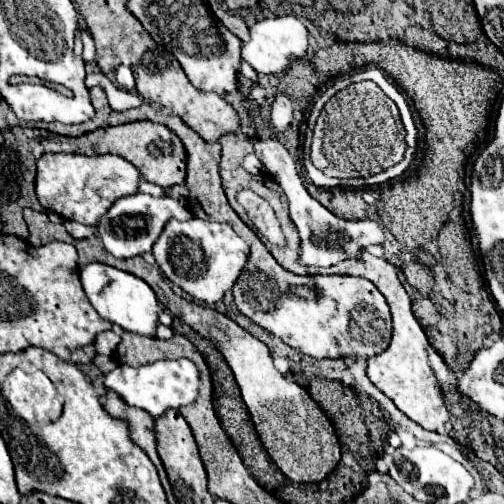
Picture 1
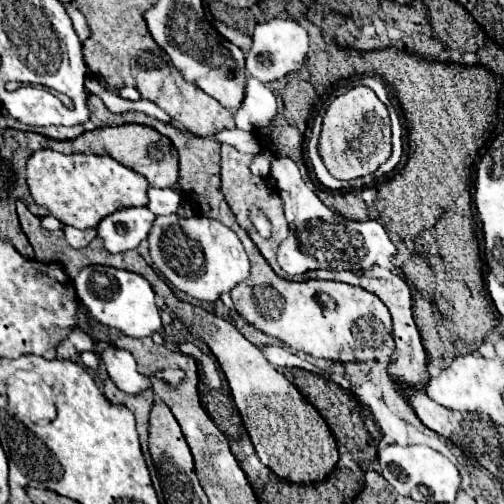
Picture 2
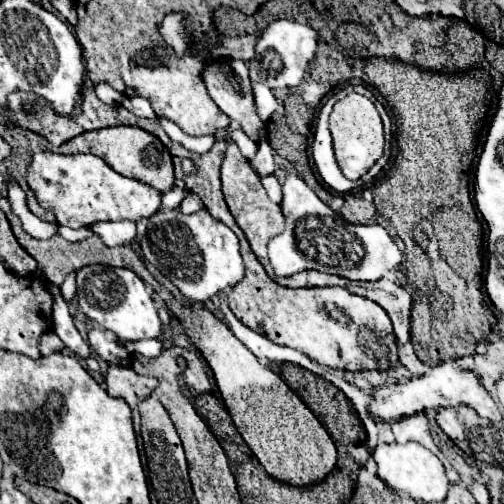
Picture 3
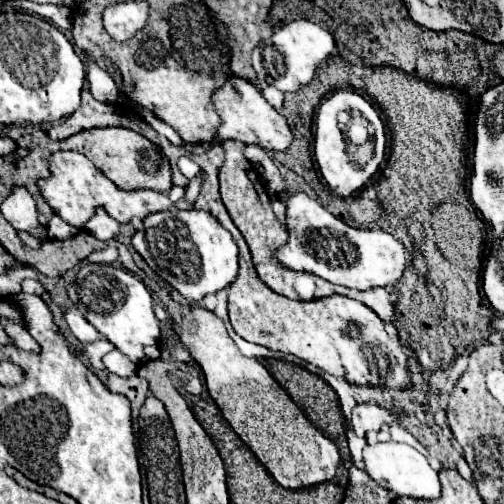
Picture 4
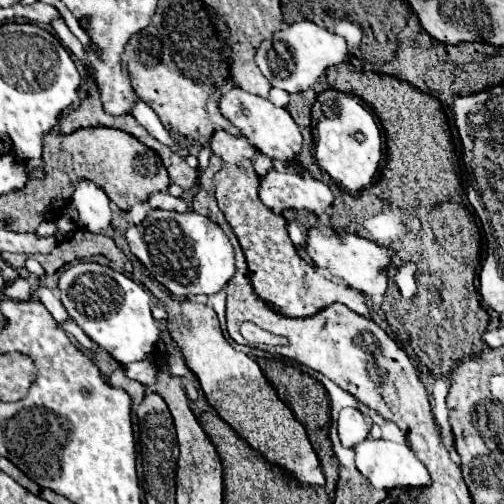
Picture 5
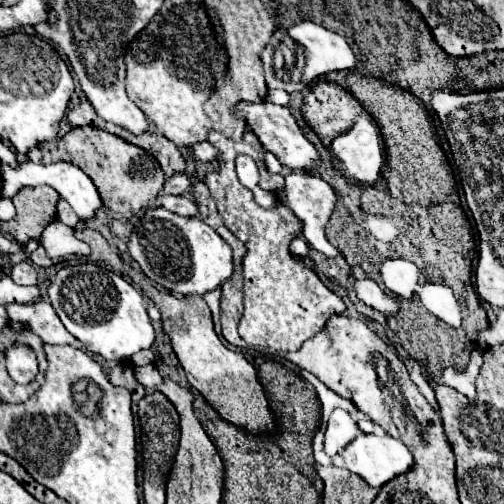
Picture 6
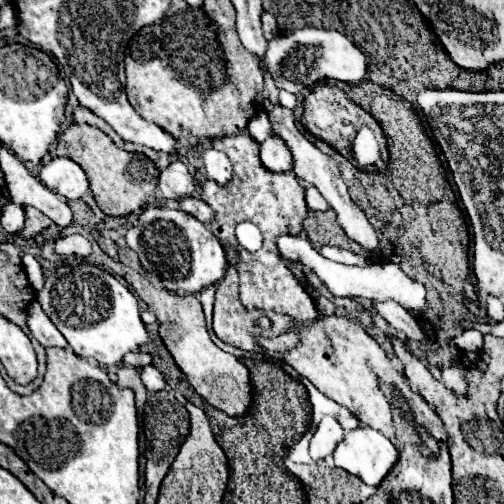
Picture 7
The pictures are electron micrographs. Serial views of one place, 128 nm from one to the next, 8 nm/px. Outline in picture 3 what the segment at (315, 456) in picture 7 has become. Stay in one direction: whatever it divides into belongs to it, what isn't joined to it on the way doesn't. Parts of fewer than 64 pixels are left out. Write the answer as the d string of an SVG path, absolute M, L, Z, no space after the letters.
M448 362L434 366L428 374L424 374L424 376L420 376L416 380L406 380L406 382L398 382L398 384L376 388L372 392L372 404L366 410L368 410L368 416L372 416L374 420L380 420L380 422L396 422L400 418L418 414L418 412L422 412L426 408L438 410L438 408L458 406L458 404L472 406L478 412L478 416L488 418L492 422L502 420L500 410L496 408L494 400L488 396L486 388L476 378L476 374L474 372L466 372L466 370L458 370L458 368L450 366Z

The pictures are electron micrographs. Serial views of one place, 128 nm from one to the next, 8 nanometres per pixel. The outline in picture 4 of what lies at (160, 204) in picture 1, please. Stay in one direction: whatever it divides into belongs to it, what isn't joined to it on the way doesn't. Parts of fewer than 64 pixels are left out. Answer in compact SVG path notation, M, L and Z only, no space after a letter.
M96 208L92 220L88 220L88 224L84 226L92 236L96 236L98 240L112 240L118 234L118 222L112 220L108 216L108 212L104 212L104 208Z

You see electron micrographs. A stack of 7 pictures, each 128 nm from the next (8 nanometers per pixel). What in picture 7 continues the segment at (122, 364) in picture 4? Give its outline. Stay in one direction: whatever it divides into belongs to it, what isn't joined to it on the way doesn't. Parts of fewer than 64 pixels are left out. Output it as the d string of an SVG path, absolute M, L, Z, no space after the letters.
M144 366L142 368L142 382L144 382L148 392L158 392L158 390L162 390L166 386L162 372L158 368L154 368L154 366Z

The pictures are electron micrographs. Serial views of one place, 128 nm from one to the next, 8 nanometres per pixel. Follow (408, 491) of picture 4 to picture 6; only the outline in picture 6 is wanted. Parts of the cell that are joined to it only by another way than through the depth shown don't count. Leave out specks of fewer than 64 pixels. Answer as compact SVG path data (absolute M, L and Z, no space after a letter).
M360 434L356 436L346 448L344 448L344 462L346 468L358 476L362 476L372 488L380 488L384 486L388 480L404 474L406 470L410 470L414 466L414 458L408 452L408 448L392 438L392 436L376 436L376 434Z

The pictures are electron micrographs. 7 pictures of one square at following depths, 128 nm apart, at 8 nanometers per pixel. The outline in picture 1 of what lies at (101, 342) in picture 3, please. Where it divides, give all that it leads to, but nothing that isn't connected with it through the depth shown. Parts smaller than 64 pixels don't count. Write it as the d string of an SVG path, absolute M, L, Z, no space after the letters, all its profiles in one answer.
M178 358L178 360L160 360L154 364L148 364L144 368L132 368L118 364L106 378L104 378L106 388L112 388L120 398L126 400L126 404L148 410L154 418L158 418L162 412L168 408L180 408L184 404L192 404L198 396L198 368L194 366L192 360L188 358Z

